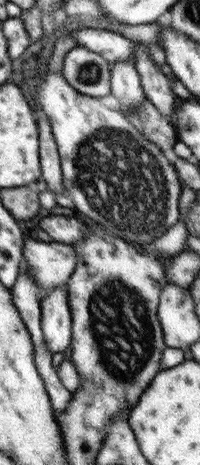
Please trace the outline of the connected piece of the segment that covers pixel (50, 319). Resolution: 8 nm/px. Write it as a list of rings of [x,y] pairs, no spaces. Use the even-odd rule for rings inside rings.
[[[66,285],[52,288],[41,300],[41,330],[48,351],[53,355],[63,353],[72,341],[72,314],[68,303]]]

